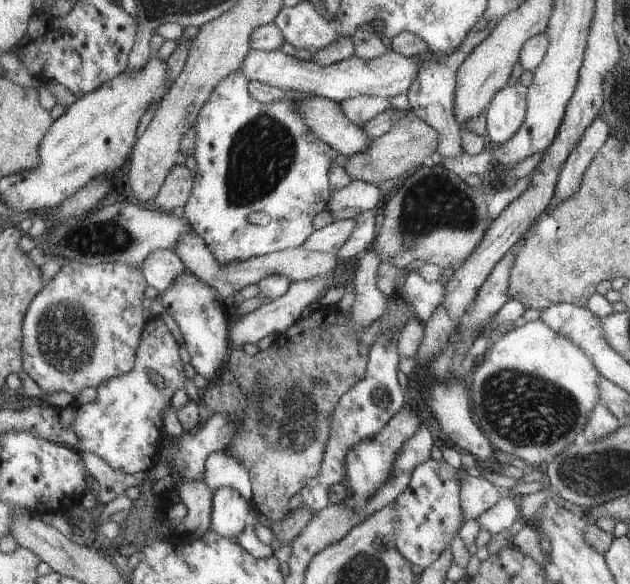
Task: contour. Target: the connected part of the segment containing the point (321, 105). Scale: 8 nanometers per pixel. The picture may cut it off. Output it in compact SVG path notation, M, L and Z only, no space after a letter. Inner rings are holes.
M288 92L284 99L296 104L297 111L304 117L313 135L320 137L330 148L350 156L369 146L370 137L345 115L340 102L319 96L302 97L295 101L292 92Z

